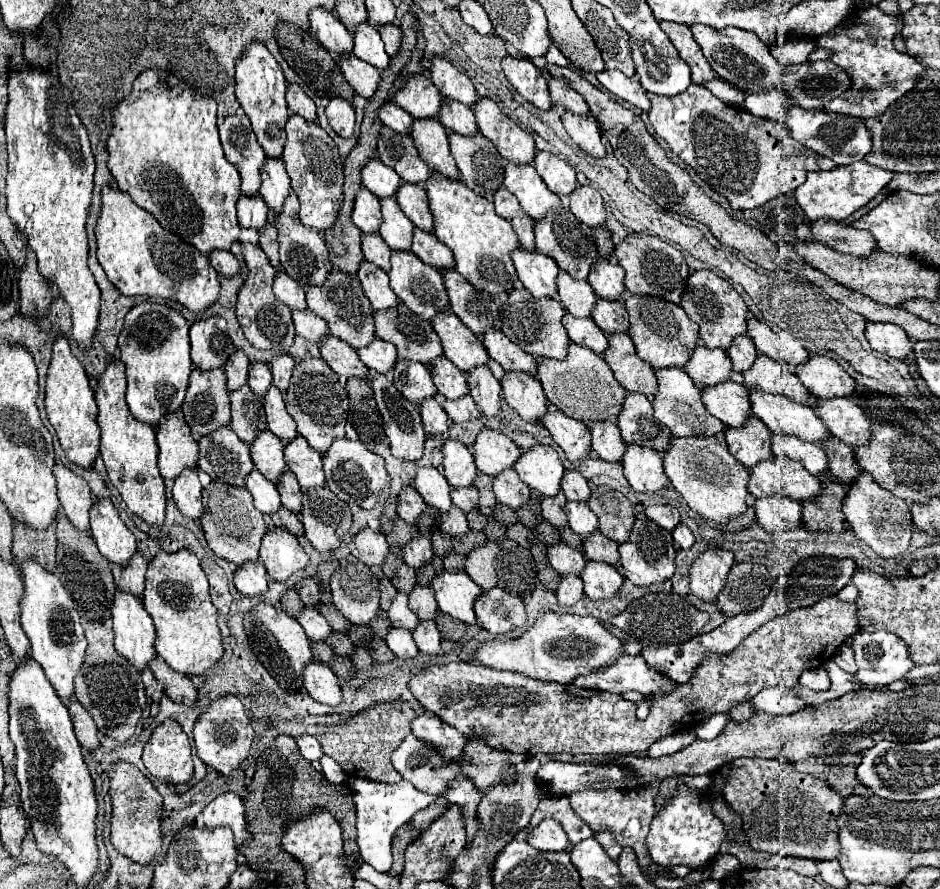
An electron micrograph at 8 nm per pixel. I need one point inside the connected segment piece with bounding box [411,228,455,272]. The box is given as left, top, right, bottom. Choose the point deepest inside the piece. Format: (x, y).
(426, 247)

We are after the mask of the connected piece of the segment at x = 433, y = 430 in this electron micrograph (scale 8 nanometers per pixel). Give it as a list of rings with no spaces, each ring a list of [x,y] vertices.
[[[437,400],[421,402],[421,418],[427,434],[431,436],[445,436],[445,432],[449,430],[449,416],[445,416],[445,410]]]

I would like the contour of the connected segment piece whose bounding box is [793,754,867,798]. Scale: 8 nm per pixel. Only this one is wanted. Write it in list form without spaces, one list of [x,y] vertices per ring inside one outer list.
[[[837,754],[837,756],[801,760],[801,762],[795,762],[793,766],[799,772],[807,772],[813,778],[823,780],[843,798],[849,798],[853,794],[865,796],[867,792],[867,788],[855,776],[859,762],[861,762],[861,754]]]

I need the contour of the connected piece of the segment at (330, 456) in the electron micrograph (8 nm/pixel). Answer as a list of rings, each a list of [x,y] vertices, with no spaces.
[[[339,438],[331,444],[329,452],[323,456],[323,470],[327,476],[327,488],[335,492],[343,502],[355,502],[365,510],[373,510],[379,502],[379,496],[383,494],[383,488],[389,486],[389,472],[385,470],[385,460],[373,452],[369,452],[363,442],[353,442],[349,438]]]

